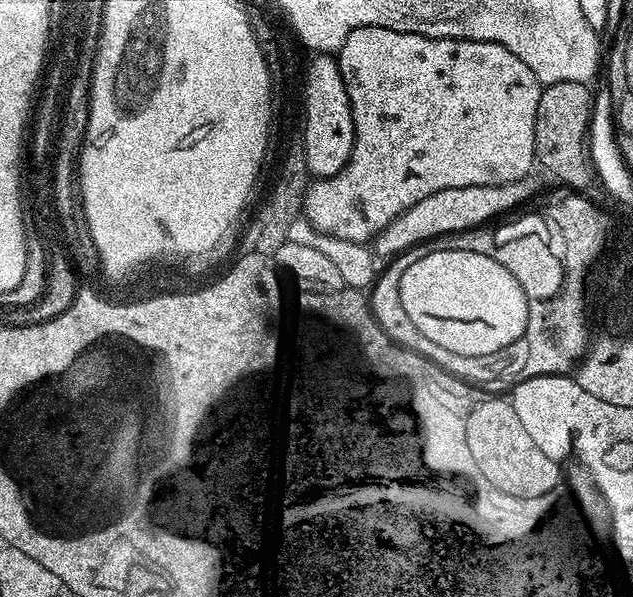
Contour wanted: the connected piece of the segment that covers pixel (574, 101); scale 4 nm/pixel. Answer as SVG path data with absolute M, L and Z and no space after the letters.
M557 82L556 84L549 84L543 88L543 93L541 94L541 98L537 102L537 122L535 123L535 158L536 161L541 165L543 164L543 168L547 172L552 172L553 175L556 176L557 179L560 180L560 185L566 186L571 190L587 190L583 188L587 188L591 183L595 184L596 170L591 160L591 148L588 144L588 132L591 128L591 113L594 110L594 102L592 100L593 92L590 87L586 84L582 84L581 82Z

